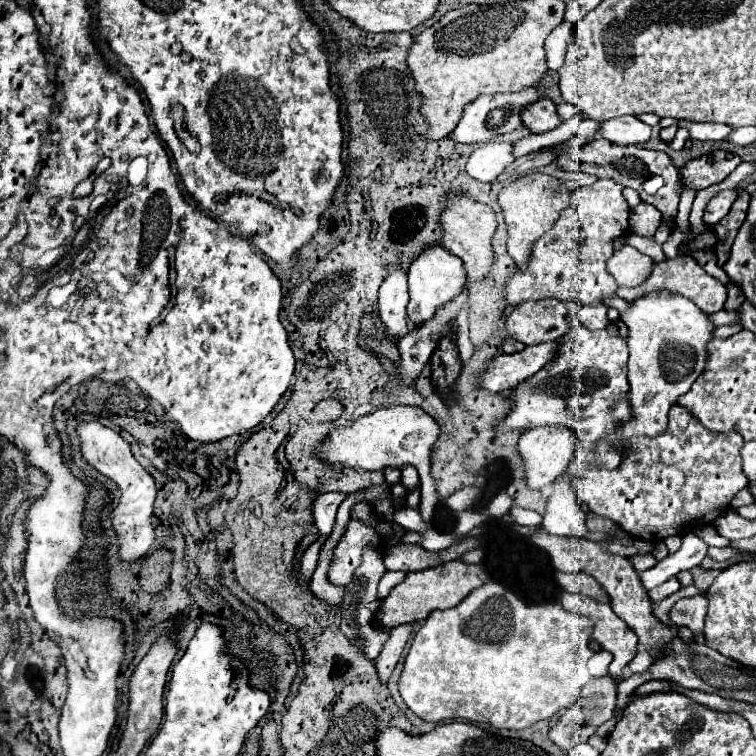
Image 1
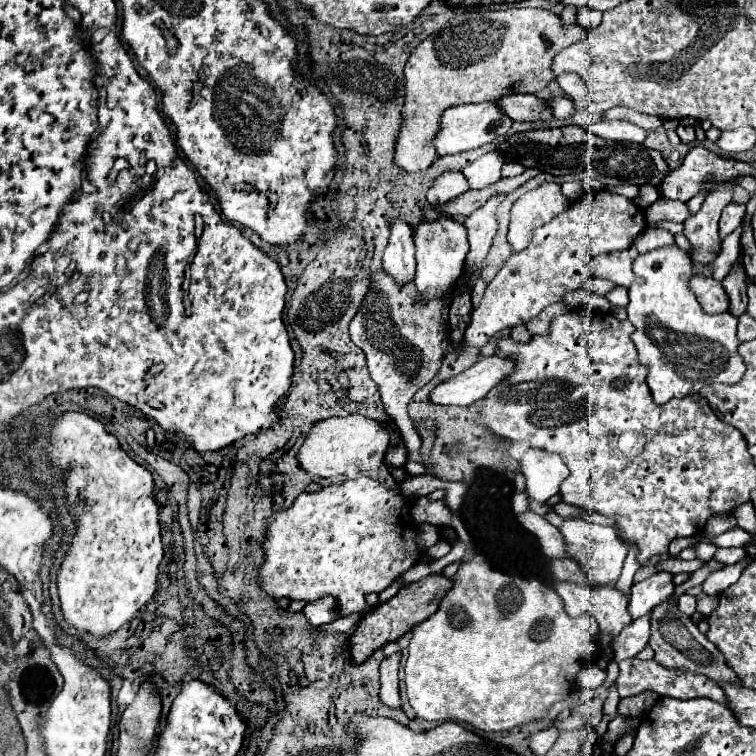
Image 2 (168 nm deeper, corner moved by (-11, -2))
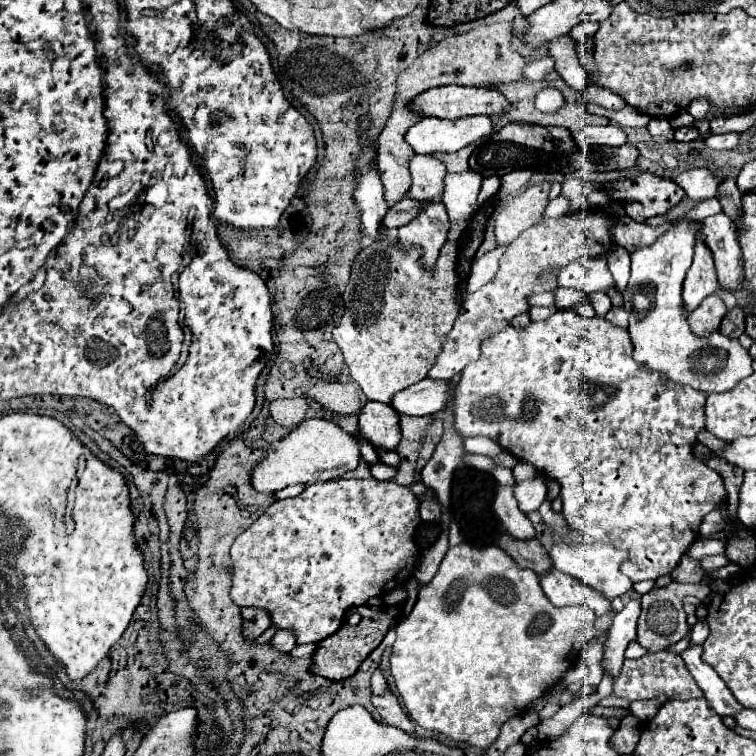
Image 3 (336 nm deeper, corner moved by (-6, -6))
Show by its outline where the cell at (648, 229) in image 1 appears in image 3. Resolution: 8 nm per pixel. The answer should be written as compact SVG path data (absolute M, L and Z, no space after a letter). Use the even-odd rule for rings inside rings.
M711 198L711 200L705 200L705 202L699 202L697 206L693 206L685 218L695 218L695 220L705 220L707 216L713 216L721 212L721 206L719 206L719 200L717 198Z

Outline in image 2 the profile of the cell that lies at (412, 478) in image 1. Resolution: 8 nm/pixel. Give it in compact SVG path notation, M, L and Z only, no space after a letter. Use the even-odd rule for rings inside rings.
M378 270L370 278L372 286L350 322L350 340L366 354L370 378L378 386L386 412L400 428L400 436L408 448L408 458L422 462L420 436L406 412L406 406L410 398L438 374L446 356L442 348L444 340L448 338L446 322L442 316L444 298L432 298L424 302L414 282L398 286L384 270Z

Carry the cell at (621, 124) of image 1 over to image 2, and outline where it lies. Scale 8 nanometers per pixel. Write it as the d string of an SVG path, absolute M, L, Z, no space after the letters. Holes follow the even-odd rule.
M600 120L592 126L588 126L588 130L600 138L606 140L620 140L620 142L638 142L642 144L646 138L646 132L642 128L638 128L636 124L628 122L628 120Z

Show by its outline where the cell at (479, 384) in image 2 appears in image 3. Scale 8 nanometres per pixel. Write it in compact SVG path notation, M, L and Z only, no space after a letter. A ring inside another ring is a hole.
M425 378L393 396L393 408L409 416L431 416L447 408L455 398L453 382L431 382Z

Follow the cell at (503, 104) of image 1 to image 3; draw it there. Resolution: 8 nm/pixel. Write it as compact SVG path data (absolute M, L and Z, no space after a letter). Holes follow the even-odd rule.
M467 116L457 120L423 118L407 130L405 140L417 154L437 154L457 152L491 134L493 122L489 116Z

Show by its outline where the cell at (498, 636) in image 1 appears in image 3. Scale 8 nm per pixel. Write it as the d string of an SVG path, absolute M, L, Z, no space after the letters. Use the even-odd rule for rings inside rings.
M463 542L463 544L453 546L453 548L447 550L447 554L445 554L445 558L439 566L439 572L435 574L435 578L427 586L421 588L419 598L417 598L411 614L395 626L395 632L397 632L397 640L393 644L393 654L391 654L391 674L395 678L397 690L401 692L403 704L405 704L407 712L411 714L411 718L421 728L443 732L445 736L453 738L459 744L469 742L477 748L489 748L497 740L501 726L509 718L529 710L535 700L543 698L545 692L549 690L549 686L563 678L563 674L567 672L567 666L577 666L577 662L581 658L581 652L595 638L595 612L587 606L567 606L567 608L553 606L549 602L549 598L543 594L541 584L539 584L539 576L533 570L519 568L519 564L509 554L499 550L497 546L477 548L477 546L471 546L471 544Z

